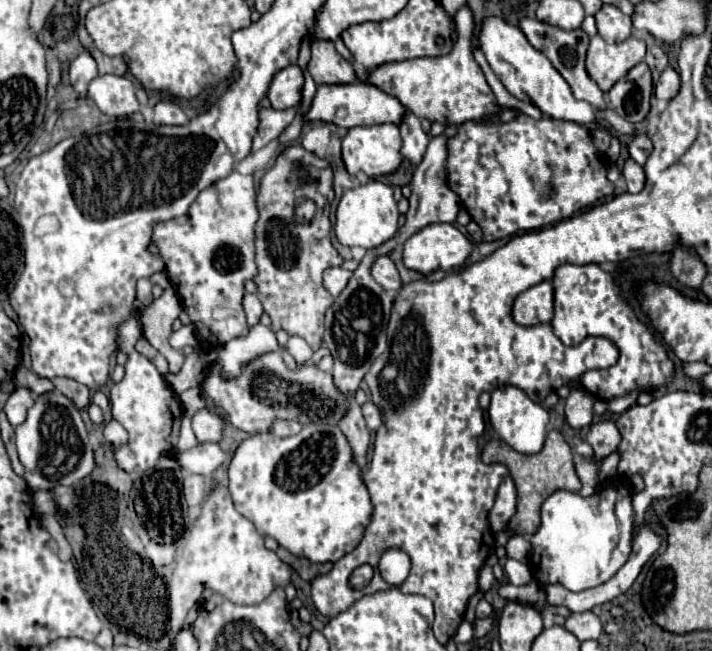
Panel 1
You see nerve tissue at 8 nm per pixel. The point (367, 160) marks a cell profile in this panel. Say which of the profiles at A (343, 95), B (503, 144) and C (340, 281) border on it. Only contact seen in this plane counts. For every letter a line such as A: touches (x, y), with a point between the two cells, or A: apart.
A: touches (374, 124)
B: apart
C: apart

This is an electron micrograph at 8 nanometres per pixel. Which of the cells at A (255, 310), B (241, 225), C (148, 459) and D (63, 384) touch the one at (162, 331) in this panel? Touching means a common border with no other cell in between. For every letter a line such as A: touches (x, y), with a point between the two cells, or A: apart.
A: apart
B: touches (177, 297)
C: touches (141, 325)
D: apart

